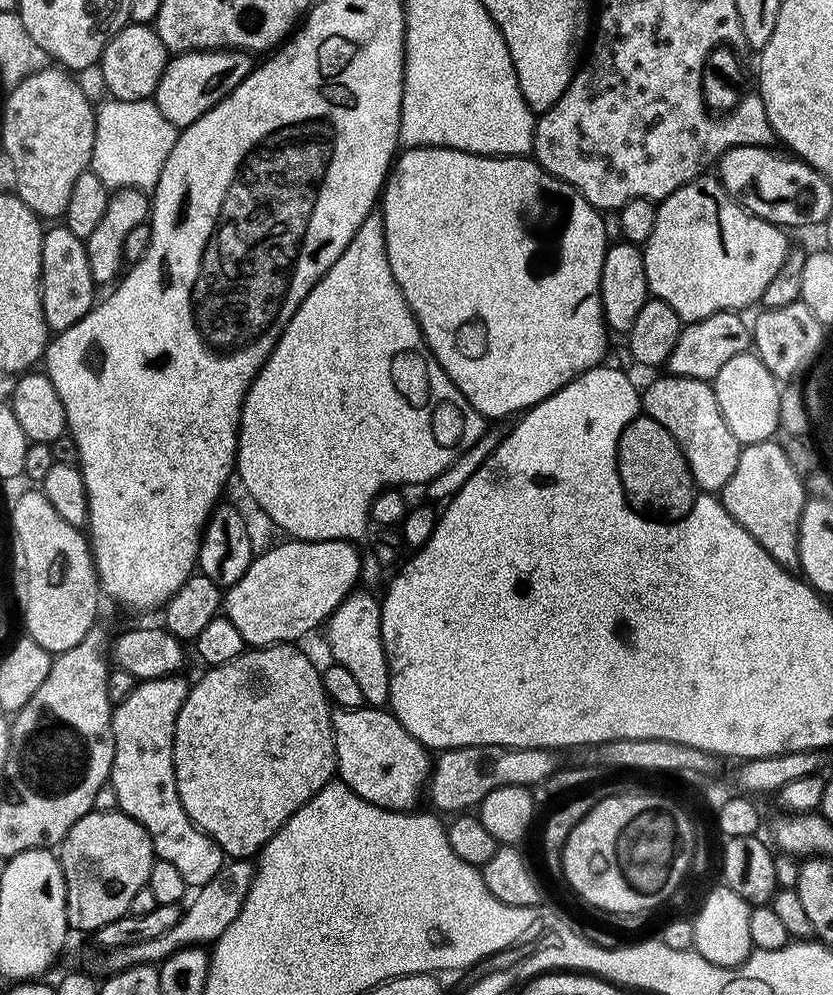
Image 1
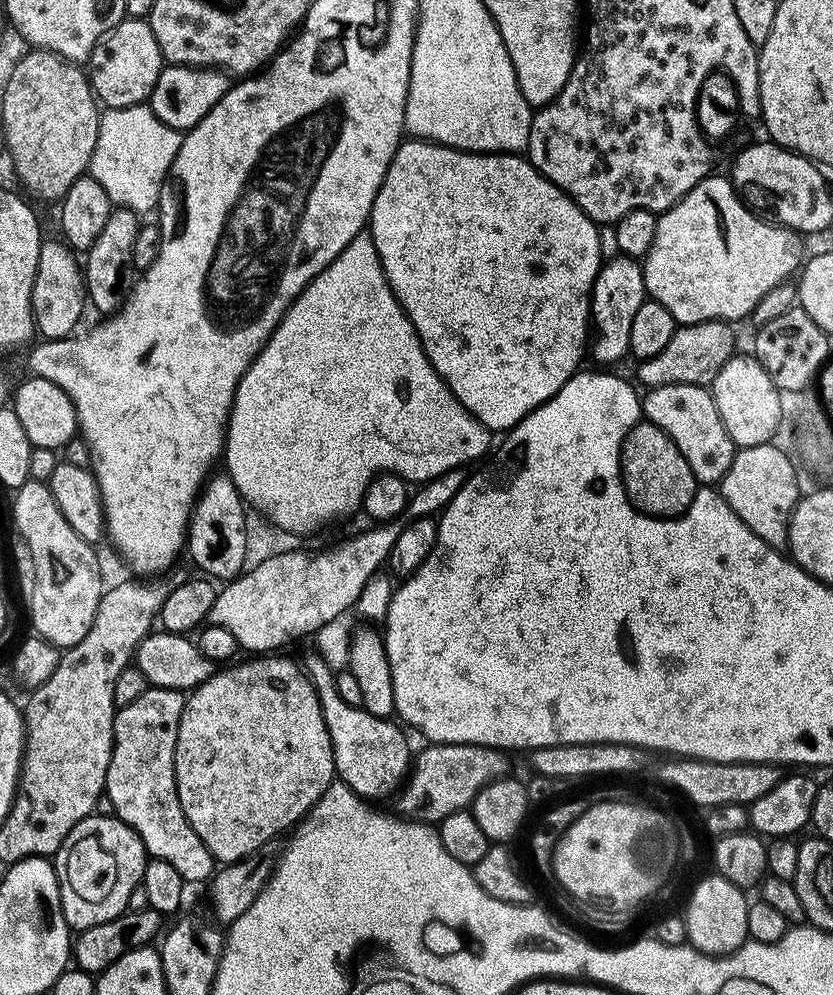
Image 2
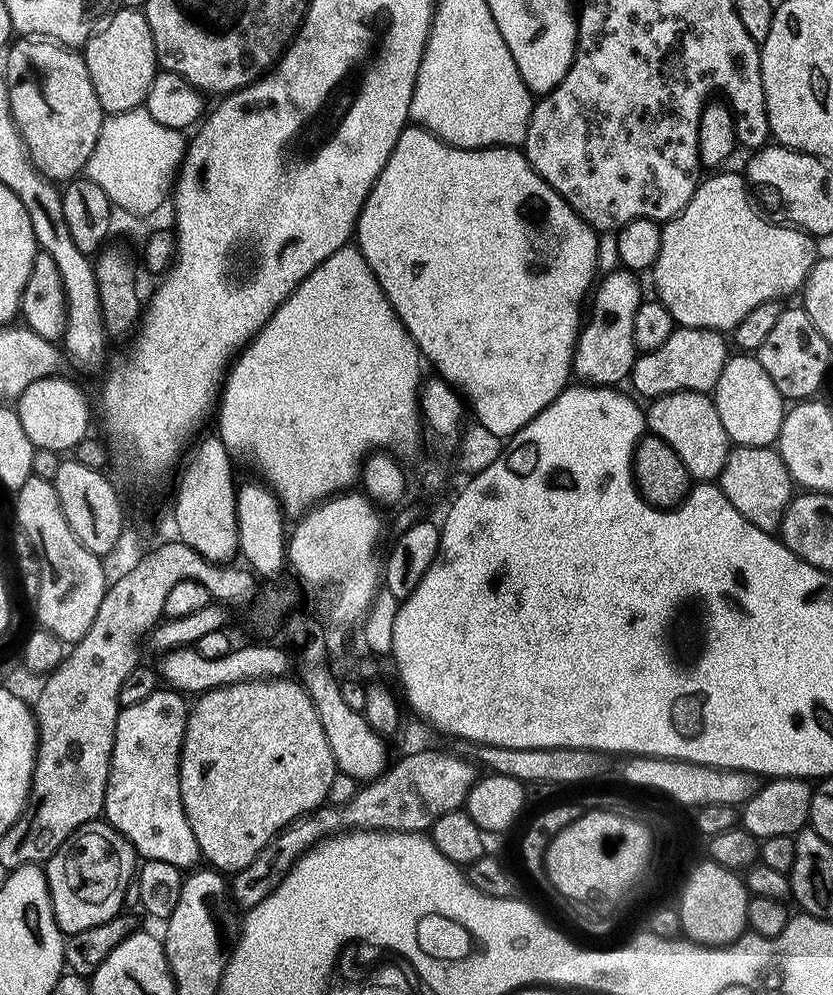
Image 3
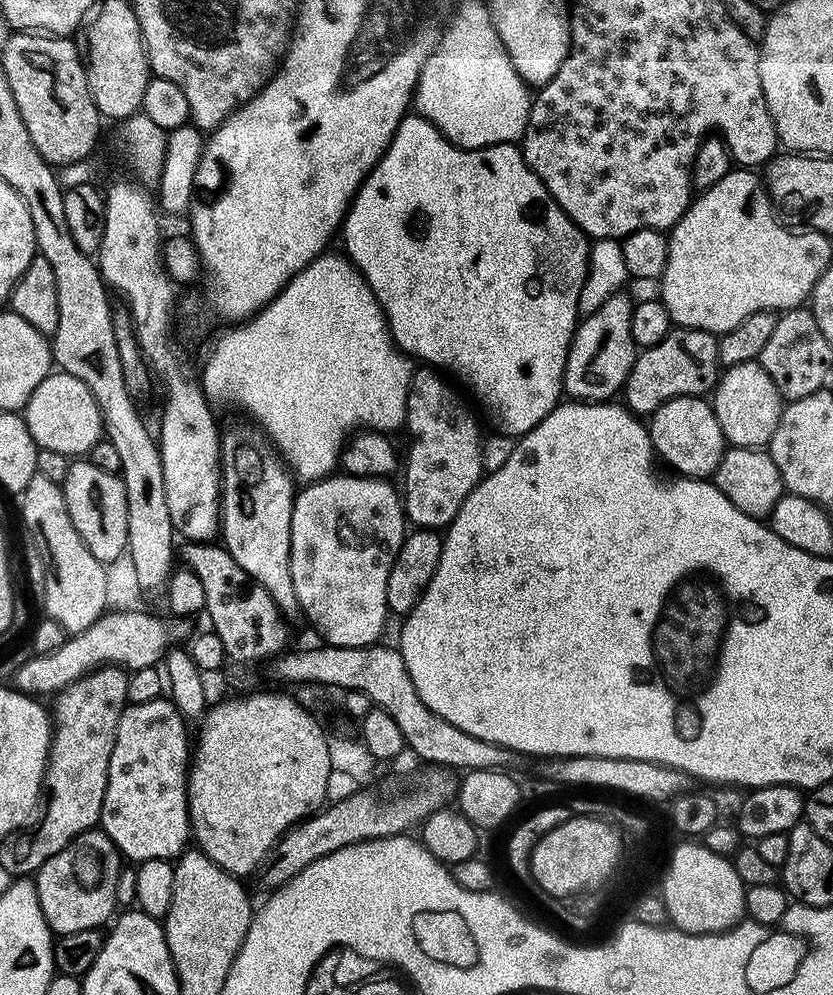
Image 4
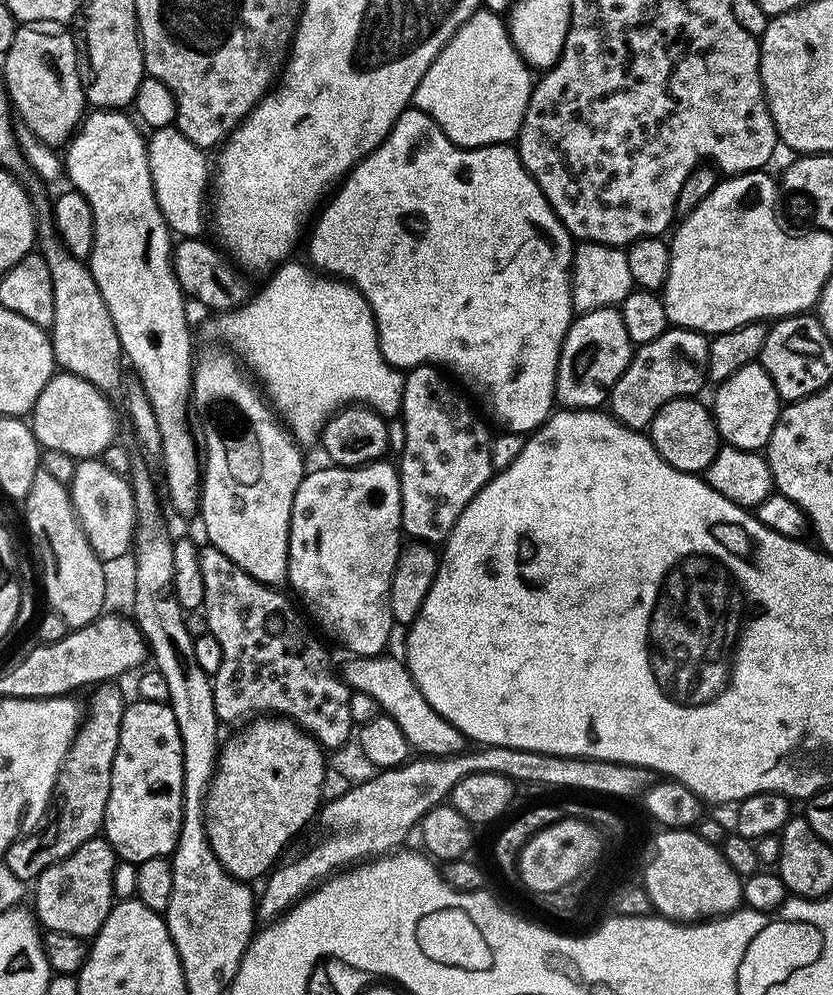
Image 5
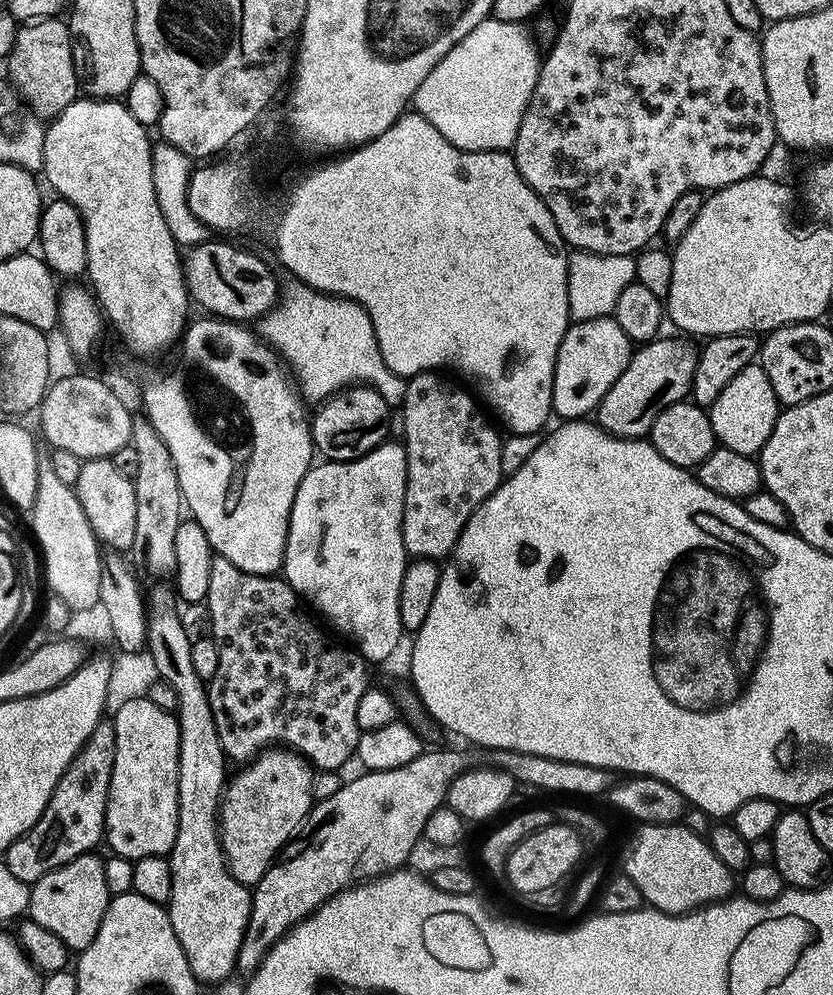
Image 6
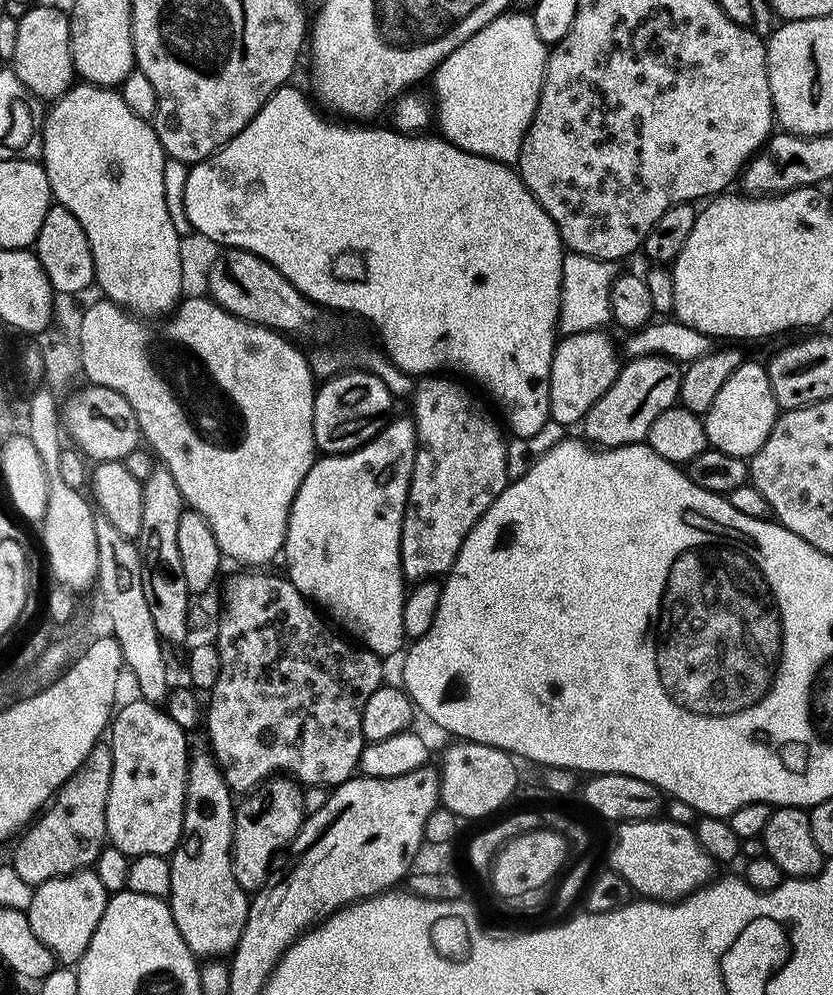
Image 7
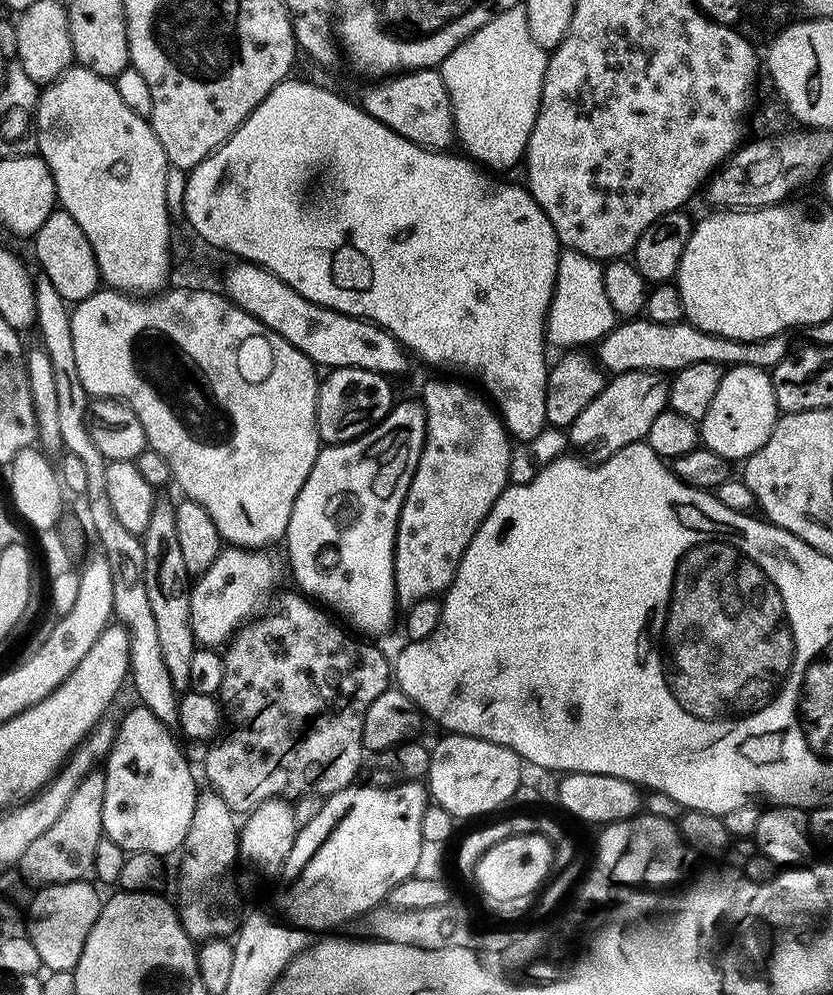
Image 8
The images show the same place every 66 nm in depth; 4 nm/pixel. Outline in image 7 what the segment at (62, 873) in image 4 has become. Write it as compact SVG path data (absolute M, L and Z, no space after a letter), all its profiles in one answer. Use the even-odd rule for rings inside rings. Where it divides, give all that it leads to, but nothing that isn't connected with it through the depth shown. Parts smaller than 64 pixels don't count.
M94 870L50 878L50 882L42 882L32 889L27 910L30 930L34 930L38 942L50 949L61 965L75 966L82 954L86 954L86 946L90 946L90 938L94 938L94 930L98 930L98 922L102 922L109 895Z

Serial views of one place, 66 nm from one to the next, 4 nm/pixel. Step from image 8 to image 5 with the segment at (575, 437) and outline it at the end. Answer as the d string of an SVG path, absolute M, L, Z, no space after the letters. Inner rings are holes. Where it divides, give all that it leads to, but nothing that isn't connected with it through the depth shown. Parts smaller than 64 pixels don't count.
M669 326L654 338L654 342L639 345L633 351L632 361L626 366L622 378L614 382L608 393L606 404L611 415L628 428L644 430L666 402L683 396L695 397L699 393L696 391L708 380L708 342L705 333Z

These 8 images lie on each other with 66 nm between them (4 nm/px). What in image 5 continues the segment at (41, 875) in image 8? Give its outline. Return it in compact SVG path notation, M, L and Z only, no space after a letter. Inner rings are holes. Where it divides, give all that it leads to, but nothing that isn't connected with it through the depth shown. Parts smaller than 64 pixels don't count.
M100 686L92 696L92 701L86 704L86 715L83 717L80 729L76 731L76 737L72 739L72 744L68 748L68 753L64 759L64 765L60 767L60 773L56 779L56 790L54 793L54 811L44 827L25 835L23 838L14 841L6 850L2 857L2 862L10 866L10 871L17 878L22 878L25 882L35 882L54 862L74 854L82 842L90 842L101 835L104 826L104 815L106 814L106 802L110 798L110 778L112 777L112 767L114 766L114 754L118 754L118 734L122 734L122 714L126 707L126 701L120 696L116 686Z

